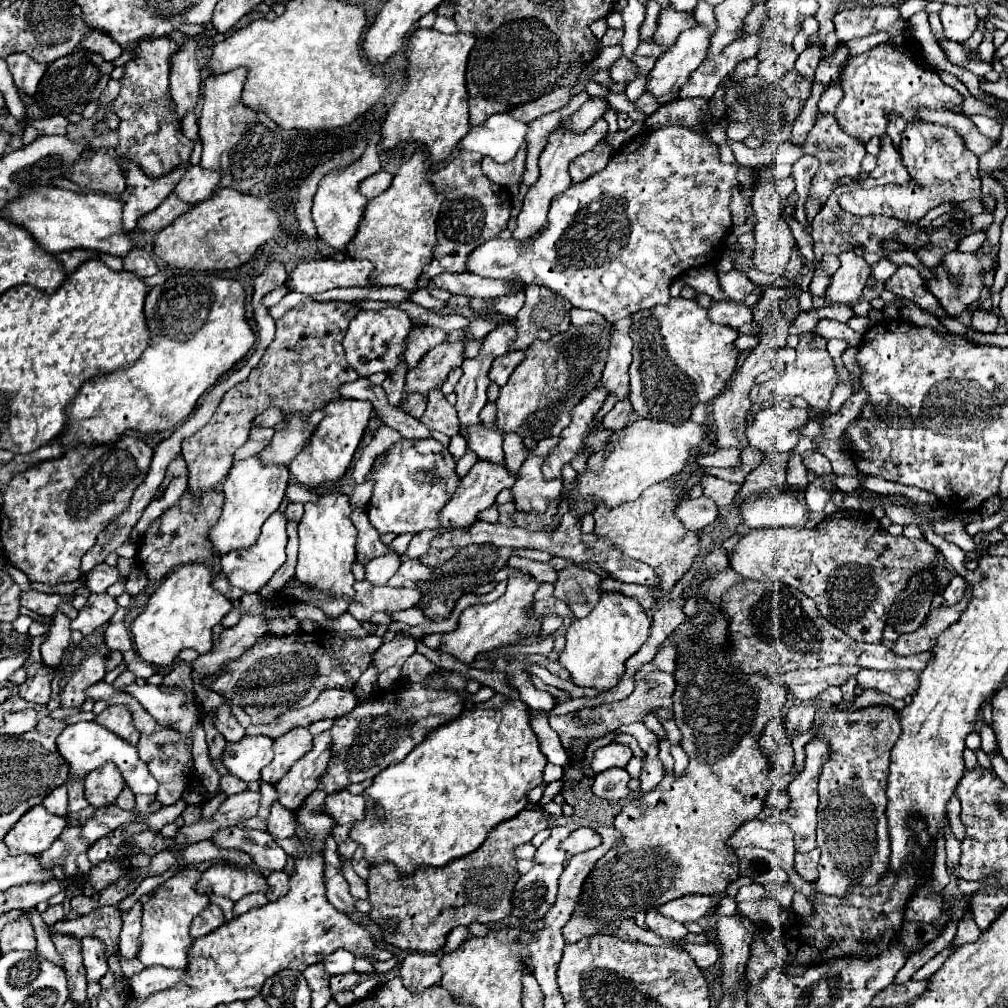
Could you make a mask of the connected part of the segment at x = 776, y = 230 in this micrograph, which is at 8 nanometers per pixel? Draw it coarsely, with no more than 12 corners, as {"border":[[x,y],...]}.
{"border":[[758,167],[754,267],[782,277],[794,237],[782,217],[784,197]]}

